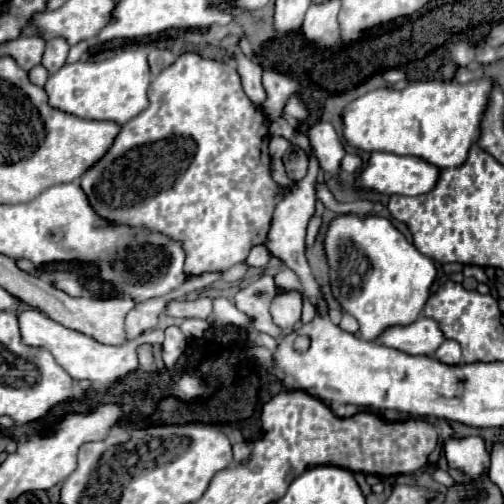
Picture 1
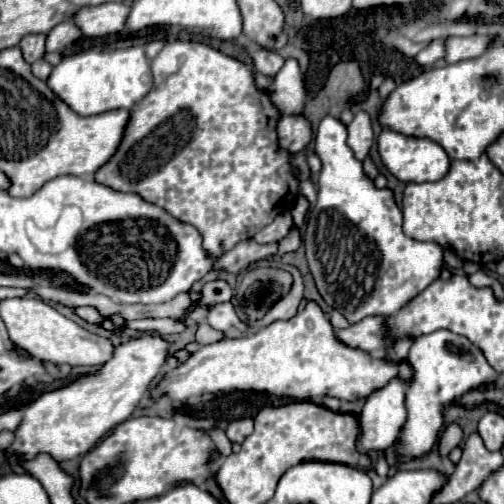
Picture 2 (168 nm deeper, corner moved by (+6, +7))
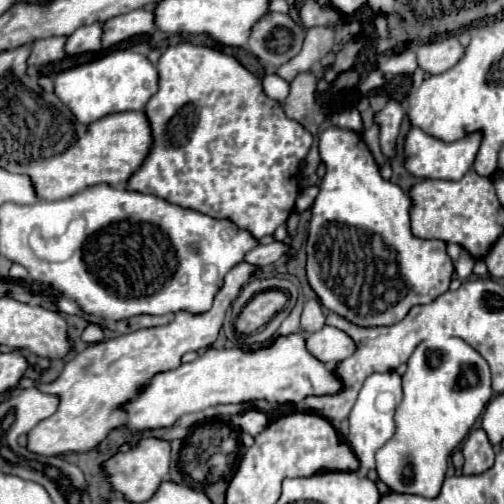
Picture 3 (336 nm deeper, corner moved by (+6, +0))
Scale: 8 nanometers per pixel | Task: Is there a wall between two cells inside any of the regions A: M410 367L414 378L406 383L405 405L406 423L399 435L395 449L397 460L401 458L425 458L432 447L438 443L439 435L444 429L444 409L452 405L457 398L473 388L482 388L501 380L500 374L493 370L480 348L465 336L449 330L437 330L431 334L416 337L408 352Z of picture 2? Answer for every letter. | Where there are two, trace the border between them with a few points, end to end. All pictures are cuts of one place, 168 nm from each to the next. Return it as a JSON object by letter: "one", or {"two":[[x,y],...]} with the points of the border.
{"A":"one"}

